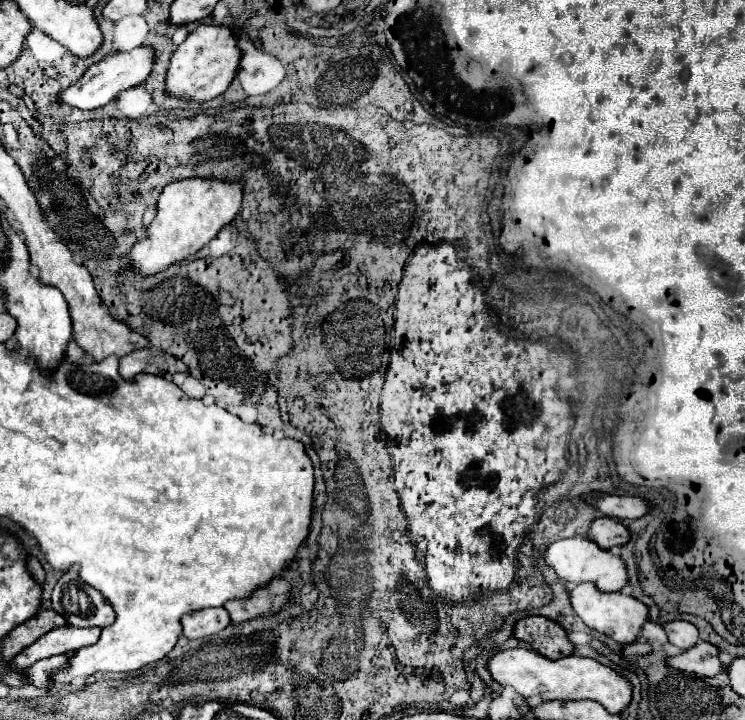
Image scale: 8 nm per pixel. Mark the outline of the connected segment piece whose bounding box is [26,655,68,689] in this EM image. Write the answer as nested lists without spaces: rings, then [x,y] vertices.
[[[54,655],[54,657],[36,661],[32,667],[26,669],[26,675],[32,685],[48,689],[48,687],[52,687],[52,671],[58,671],[60,667],[68,667],[66,655]]]

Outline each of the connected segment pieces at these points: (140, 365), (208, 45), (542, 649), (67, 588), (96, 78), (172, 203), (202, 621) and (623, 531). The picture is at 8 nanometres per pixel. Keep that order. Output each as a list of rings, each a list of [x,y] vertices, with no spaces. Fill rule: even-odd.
[[[152,347],[138,349],[138,351],[132,351],[130,355],[122,357],[118,371],[120,371],[122,379],[128,379],[128,381],[132,381],[140,373],[150,373],[150,375],[186,373],[186,375],[190,375],[186,363],[182,363],[180,359],[176,359],[168,353],[152,349]]]
[[[198,25],[188,39],[178,45],[170,59],[166,87],[176,97],[192,97],[196,101],[208,101],[218,95],[222,95],[232,79],[236,77],[236,71],[240,67],[242,51],[238,47],[238,37],[232,29],[226,25]]]
[[[524,617],[516,623],[514,637],[528,641],[532,649],[548,659],[560,659],[574,653],[574,643],[562,625],[546,617]]]
[[[76,571],[60,577],[52,591],[52,609],[74,627],[108,627],[114,623],[114,609],[100,591],[80,581]]]
[[[140,45],[132,51],[116,51],[112,55],[106,55],[102,61],[94,63],[78,83],[64,89],[60,93],[60,101],[78,109],[98,109],[116,99],[118,93],[142,85],[144,79],[148,79],[148,73],[152,73],[154,63],[156,63],[156,51],[154,47],[148,45]]]
[[[180,179],[168,183],[158,199],[156,219],[148,225],[148,237],[138,241],[130,253],[132,269],[142,275],[152,275],[194,255],[236,217],[242,195],[242,181],[228,183],[226,179]]]
[[[224,607],[220,609],[204,609],[196,611],[192,615],[182,617],[184,625],[184,637],[188,639],[202,639],[214,633],[220,633],[230,625],[230,615]]]
[[[600,517],[592,521],[590,527],[590,537],[602,547],[602,549],[610,549],[614,545],[626,545],[632,537],[630,529],[626,525],[622,525],[618,519],[608,519],[608,517]]]

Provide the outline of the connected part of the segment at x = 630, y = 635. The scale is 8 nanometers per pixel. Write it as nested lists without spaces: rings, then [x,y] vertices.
[[[580,583],[578,587],[574,587],[570,591],[570,601],[572,601],[576,615],[590,629],[600,631],[622,645],[634,643],[642,625],[648,621],[648,607],[642,601],[638,601],[632,595],[624,595],[624,593],[604,593],[594,583]]]

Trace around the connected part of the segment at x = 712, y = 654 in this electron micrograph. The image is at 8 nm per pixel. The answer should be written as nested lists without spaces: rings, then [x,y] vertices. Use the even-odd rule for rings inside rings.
[[[700,641],[696,647],[688,649],[686,653],[668,659],[668,665],[686,671],[686,673],[694,673],[700,677],[710,677],[710,675],[718,675],[724,673],[724,663],[720,661],[720,651],[706,641]]]

